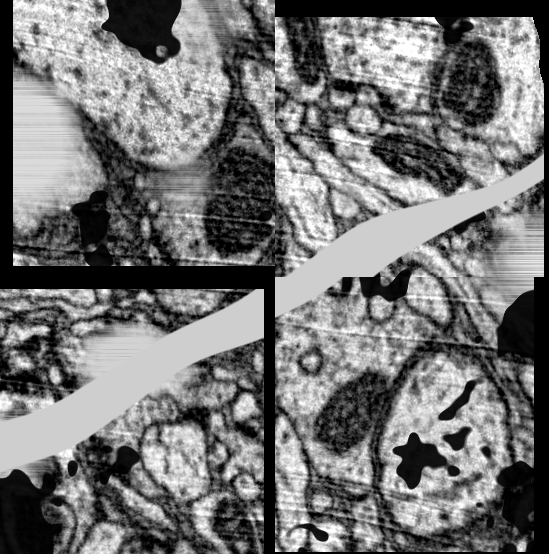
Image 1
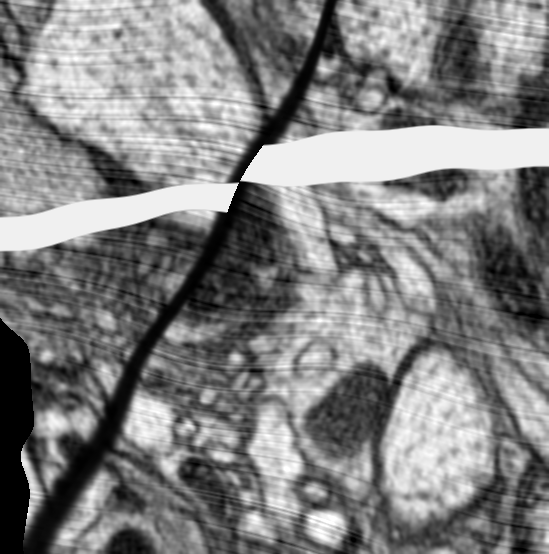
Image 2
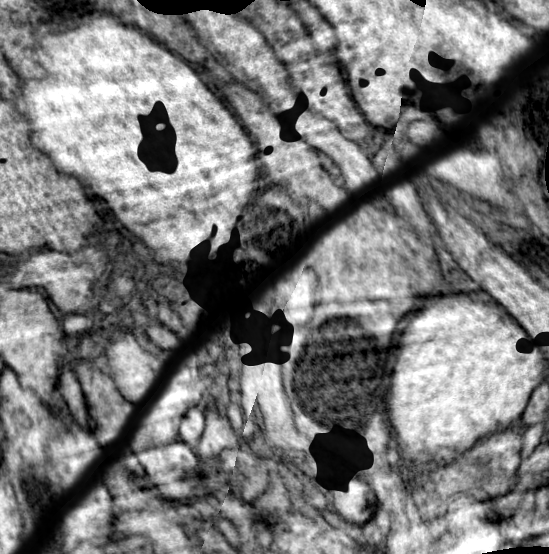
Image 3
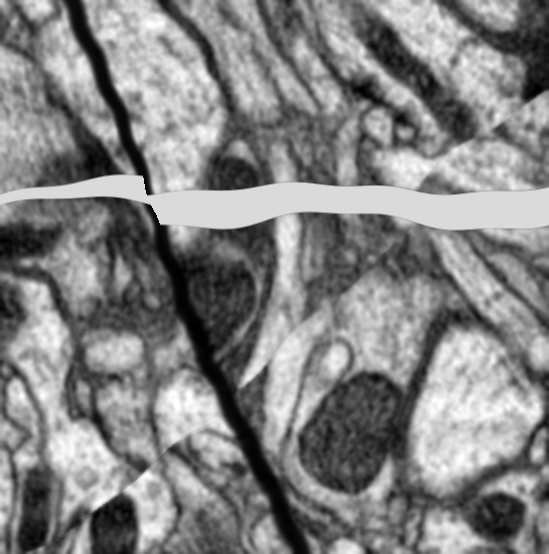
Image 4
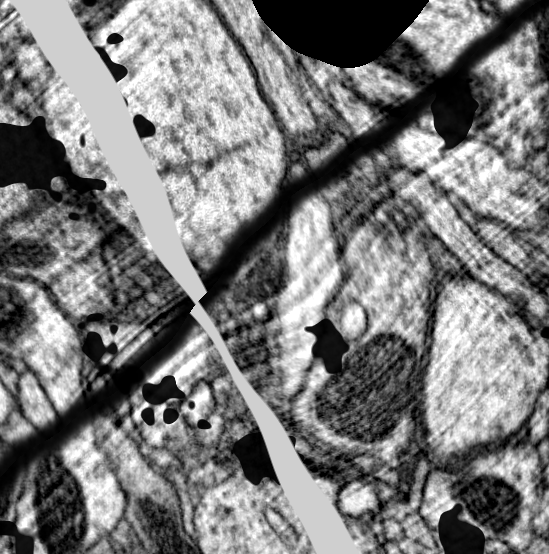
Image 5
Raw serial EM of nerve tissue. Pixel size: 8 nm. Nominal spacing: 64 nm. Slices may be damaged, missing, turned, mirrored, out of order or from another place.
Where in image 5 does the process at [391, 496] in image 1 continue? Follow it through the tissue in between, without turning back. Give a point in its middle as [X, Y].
[487, 356]

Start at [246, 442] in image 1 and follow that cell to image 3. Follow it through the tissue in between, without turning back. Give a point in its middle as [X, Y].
[219, 431]

